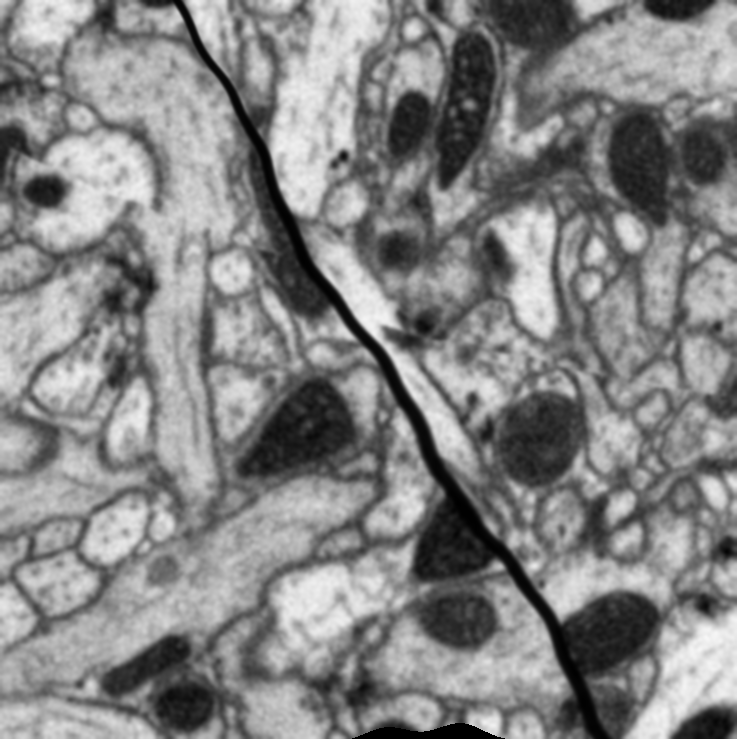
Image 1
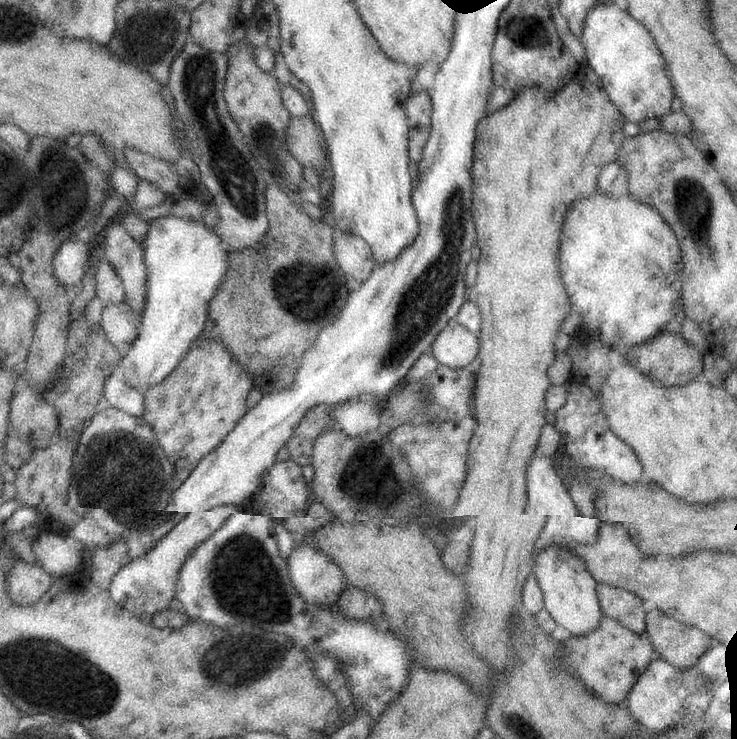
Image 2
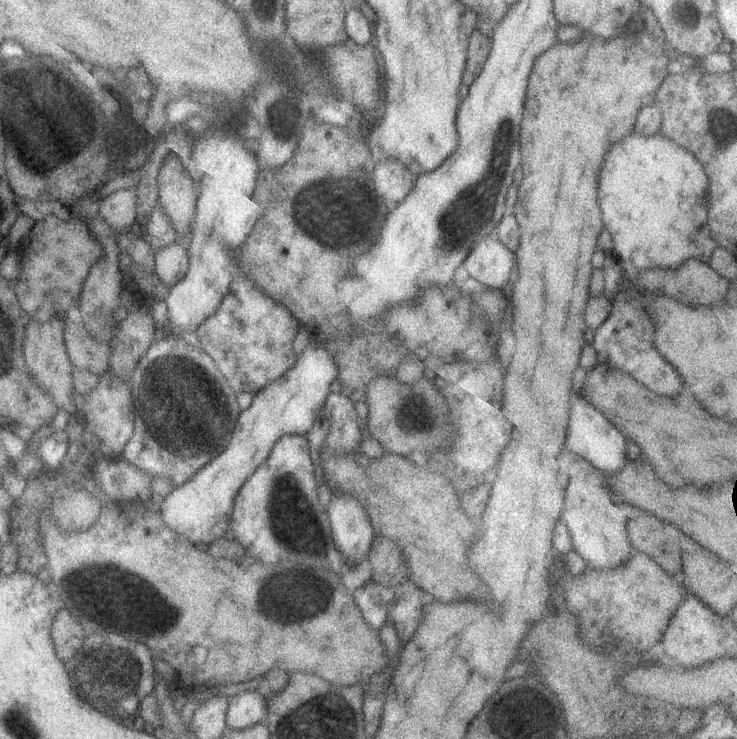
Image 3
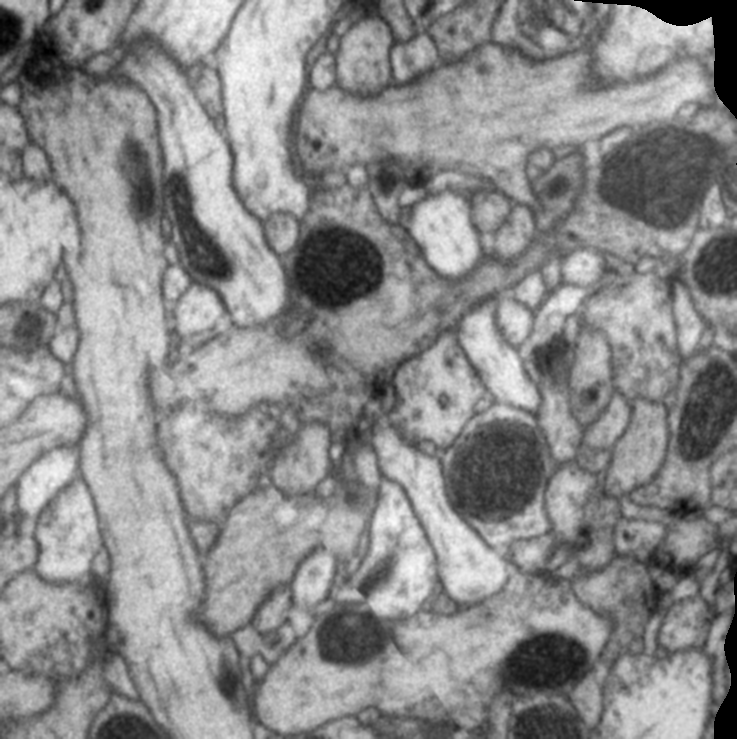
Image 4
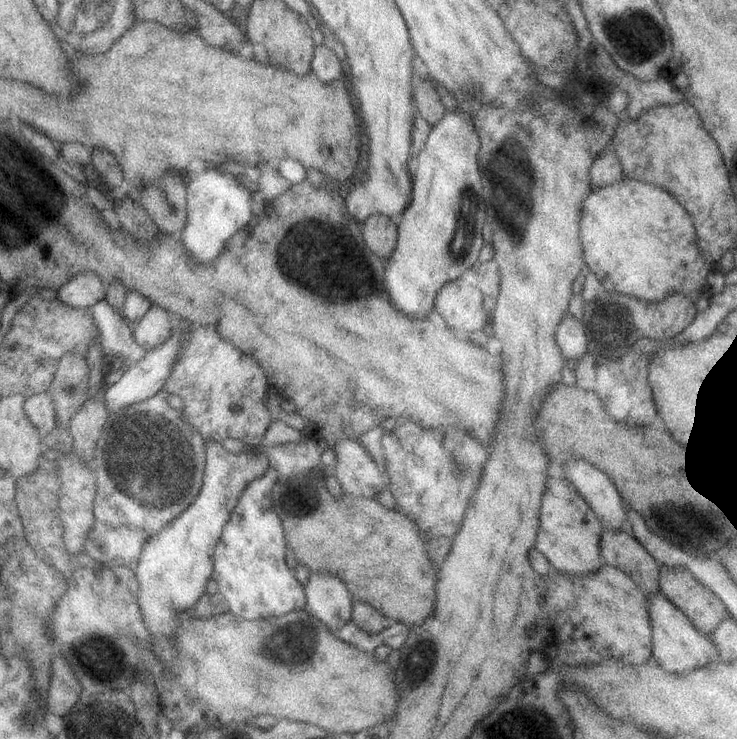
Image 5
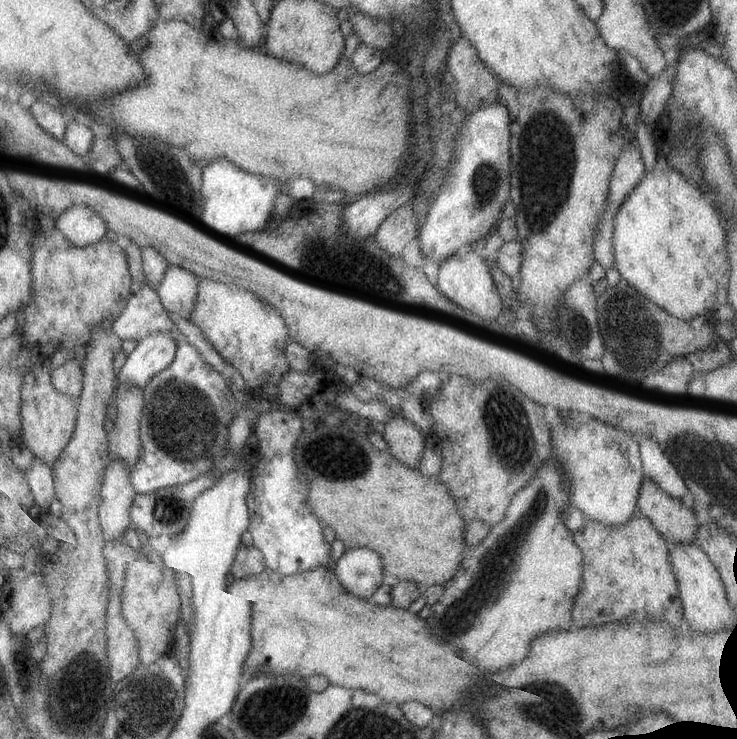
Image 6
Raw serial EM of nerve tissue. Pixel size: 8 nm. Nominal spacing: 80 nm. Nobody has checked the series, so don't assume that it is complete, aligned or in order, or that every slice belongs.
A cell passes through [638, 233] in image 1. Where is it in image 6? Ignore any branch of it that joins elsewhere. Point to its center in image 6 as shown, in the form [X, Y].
[81, 226]

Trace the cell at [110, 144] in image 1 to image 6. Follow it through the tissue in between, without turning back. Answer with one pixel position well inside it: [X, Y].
[666, 242]

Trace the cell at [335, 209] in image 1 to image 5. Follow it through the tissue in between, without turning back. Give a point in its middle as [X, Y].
[380, 233]

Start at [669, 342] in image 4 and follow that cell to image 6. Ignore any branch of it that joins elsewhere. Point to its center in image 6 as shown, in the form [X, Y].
[71, 291]

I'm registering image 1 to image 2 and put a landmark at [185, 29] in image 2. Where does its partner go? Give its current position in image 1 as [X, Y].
[486, 5]

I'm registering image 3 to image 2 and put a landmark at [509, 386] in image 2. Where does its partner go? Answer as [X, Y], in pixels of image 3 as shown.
[546, 306]

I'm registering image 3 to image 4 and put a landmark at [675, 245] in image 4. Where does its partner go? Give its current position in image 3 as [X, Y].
[31, 190]

